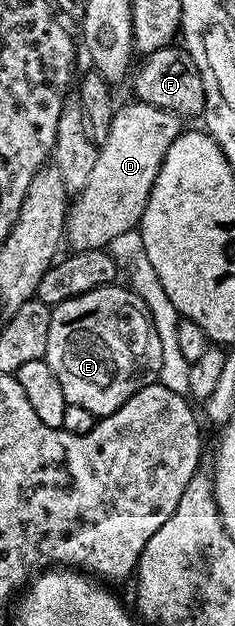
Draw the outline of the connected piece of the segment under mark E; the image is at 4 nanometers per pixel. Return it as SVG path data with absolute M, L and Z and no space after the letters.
M119 285L93 288L93 292L73 296L51 307L45 361L49 368L53 368L53 376L57 376L61 392L65 392L67 405L89 408L89 412L97 416L111 414L141 388L158 383L161 372L161 340L157 336L153 316L141 295L126 285Z

